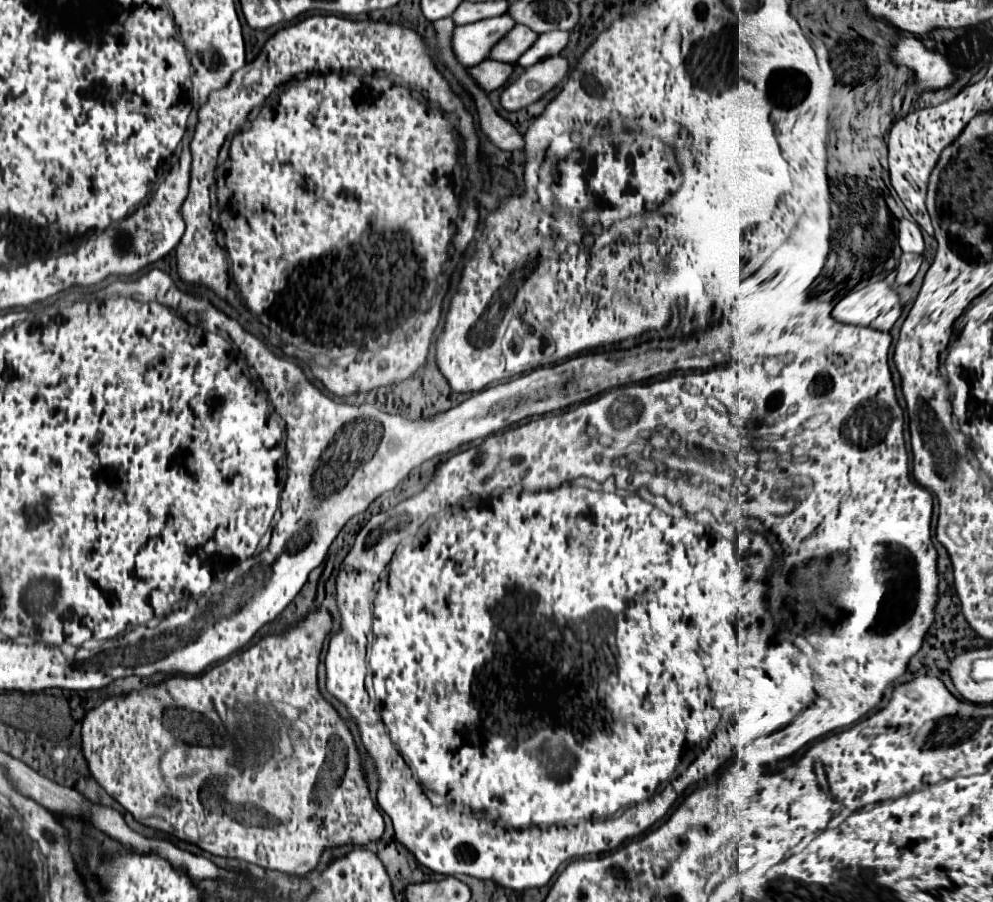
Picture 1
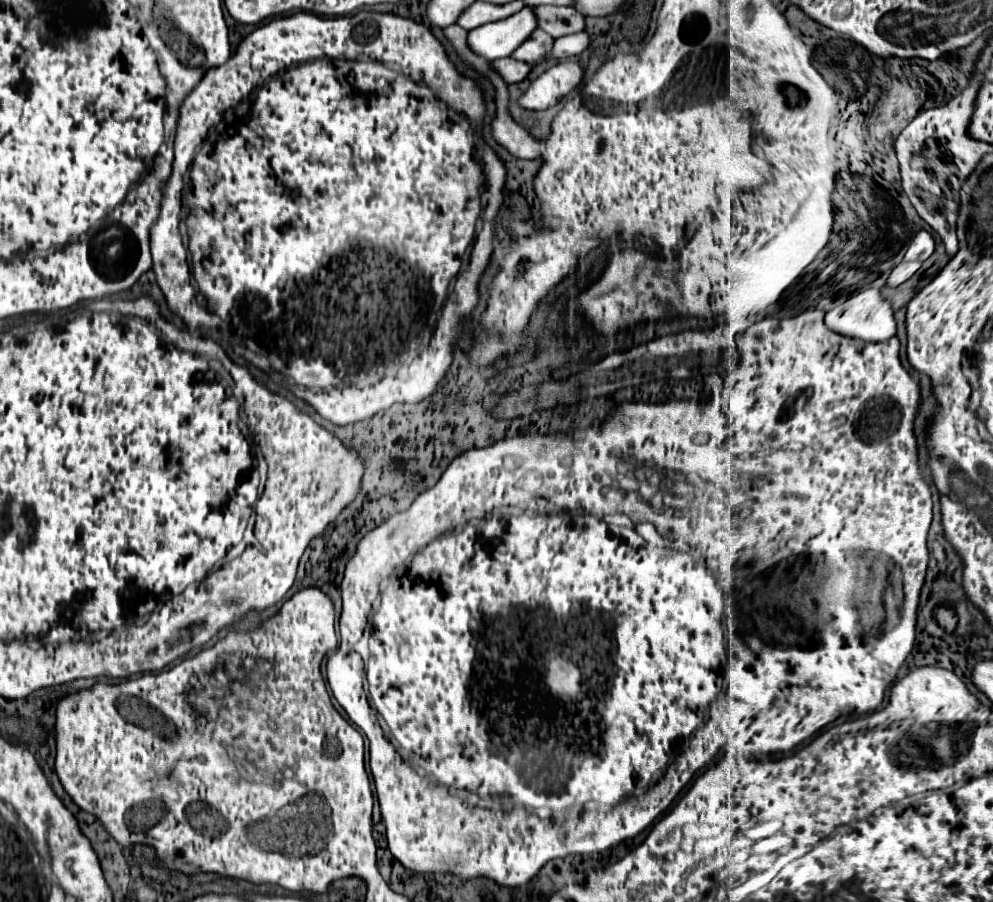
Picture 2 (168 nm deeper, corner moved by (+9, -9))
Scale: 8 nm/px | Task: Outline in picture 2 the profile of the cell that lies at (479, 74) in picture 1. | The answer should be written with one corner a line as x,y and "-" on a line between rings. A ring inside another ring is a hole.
504,57
504,59
496,59
494,69
504,77
506,83
518,83
522,79
526,79
526,75
530,73
530,65
524,61
516,61
512,57

